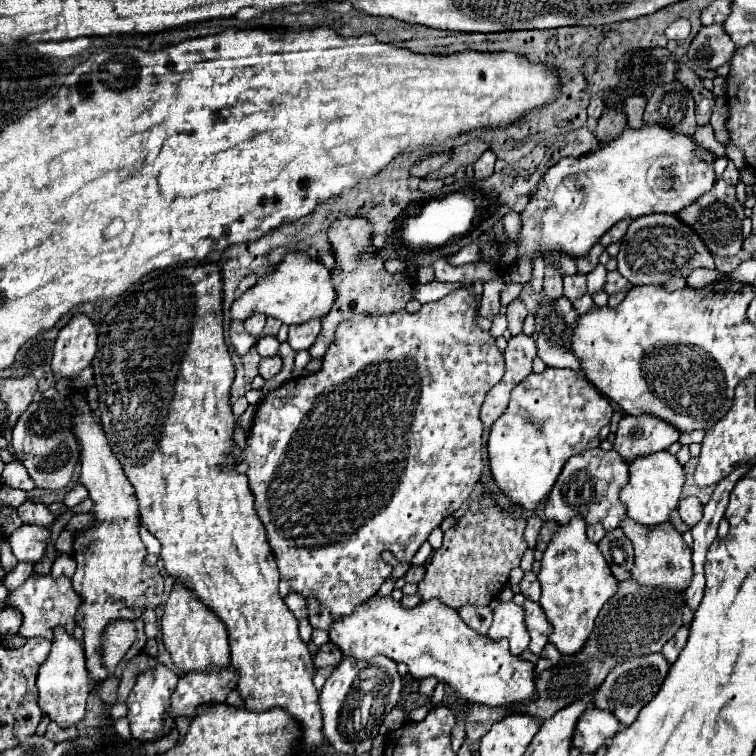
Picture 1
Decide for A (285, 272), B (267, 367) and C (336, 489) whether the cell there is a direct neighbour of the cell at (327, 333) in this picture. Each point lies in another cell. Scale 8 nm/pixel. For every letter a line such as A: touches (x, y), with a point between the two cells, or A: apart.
A: touches (336, 296)
B: apart
C: touches (355, 315)

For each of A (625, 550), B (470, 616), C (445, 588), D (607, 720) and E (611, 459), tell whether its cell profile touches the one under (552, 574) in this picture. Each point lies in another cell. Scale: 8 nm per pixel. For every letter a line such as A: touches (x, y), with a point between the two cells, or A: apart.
A: touches (606, 562)
B: apart
C: apart
D: apart
E: touches (573, 517)

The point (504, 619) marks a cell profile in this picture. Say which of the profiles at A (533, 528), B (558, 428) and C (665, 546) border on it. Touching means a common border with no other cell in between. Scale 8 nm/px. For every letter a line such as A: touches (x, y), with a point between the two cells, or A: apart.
A: apart
B: apart
C: apart

